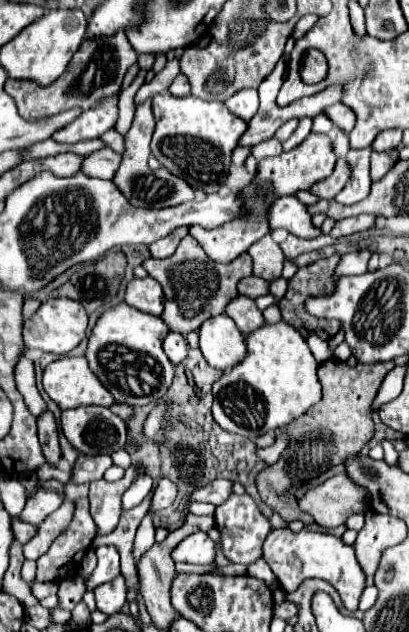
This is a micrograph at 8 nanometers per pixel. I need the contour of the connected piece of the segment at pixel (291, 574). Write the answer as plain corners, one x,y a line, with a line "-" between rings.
289,527
273,529
265,539
263,559
269,563
283,591
295,591
301,585
301,581
309,577
325,579
341,593
341,601
349,611
357,609
359,597
365,589
365,573
355,559
353,547
345,545
339,537
309,529
303,529
299,533
293,533

